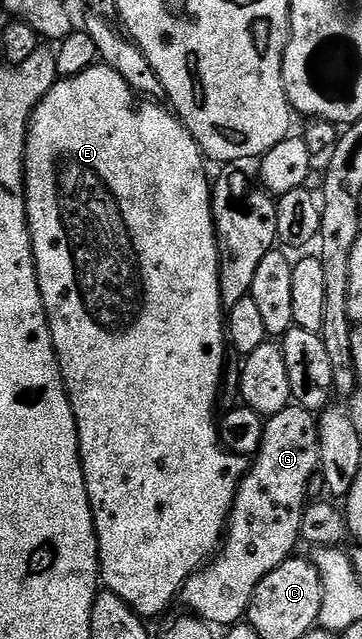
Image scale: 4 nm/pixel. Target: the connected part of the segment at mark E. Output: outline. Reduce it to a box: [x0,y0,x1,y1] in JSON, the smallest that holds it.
[24,62,246,618]

